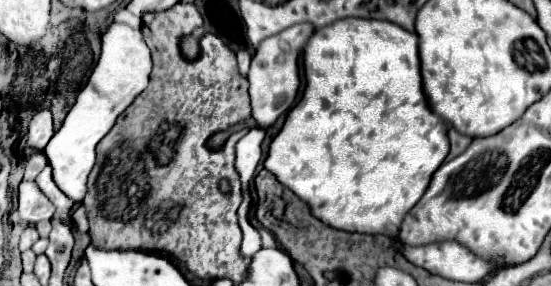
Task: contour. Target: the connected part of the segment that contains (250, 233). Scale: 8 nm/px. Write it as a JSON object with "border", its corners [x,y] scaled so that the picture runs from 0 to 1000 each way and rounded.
{"border":[[[450,636],[450,664],[443,664],[439,650],[439,671],[443,678],[443,699],[432,731],[432,773],[439,811],[443,811],[443,832],[439,832],[439,867],[436,881],[443,895],[461,895],[468,874],[475,874],[475,832],[468,818],[468,804],[450,776],[452,720],[456,710],[454,636]]]}

